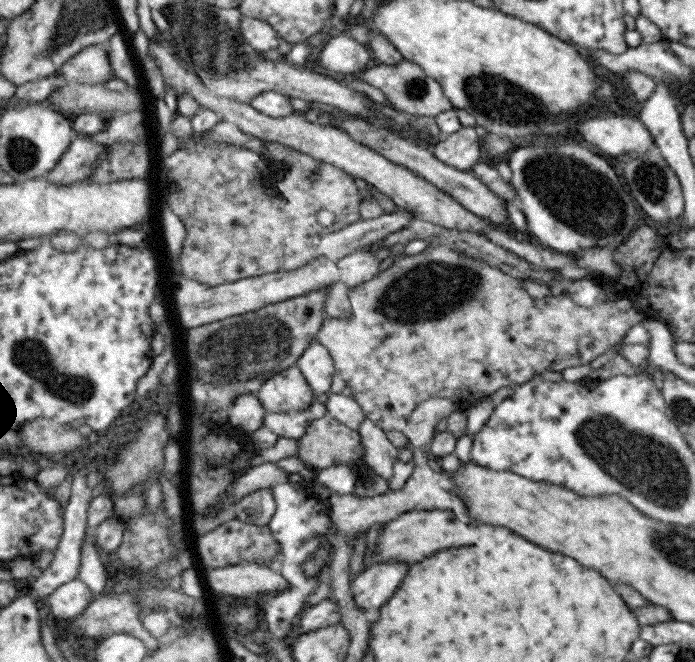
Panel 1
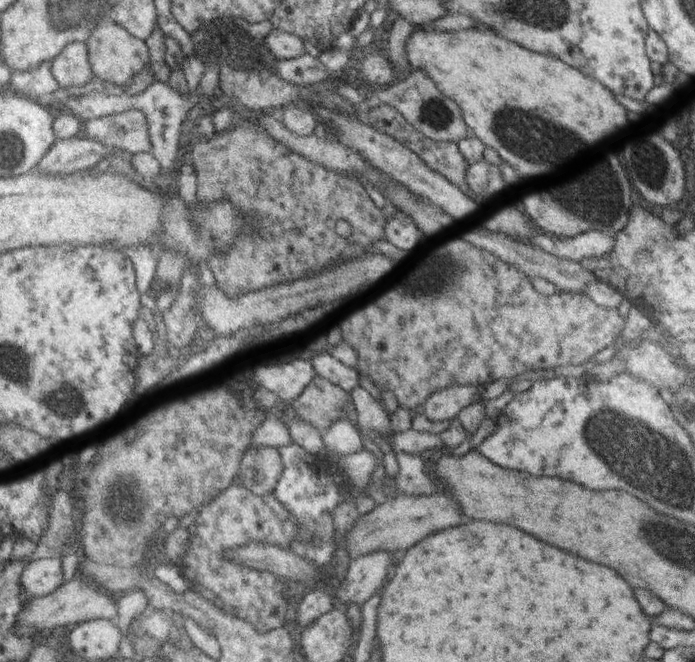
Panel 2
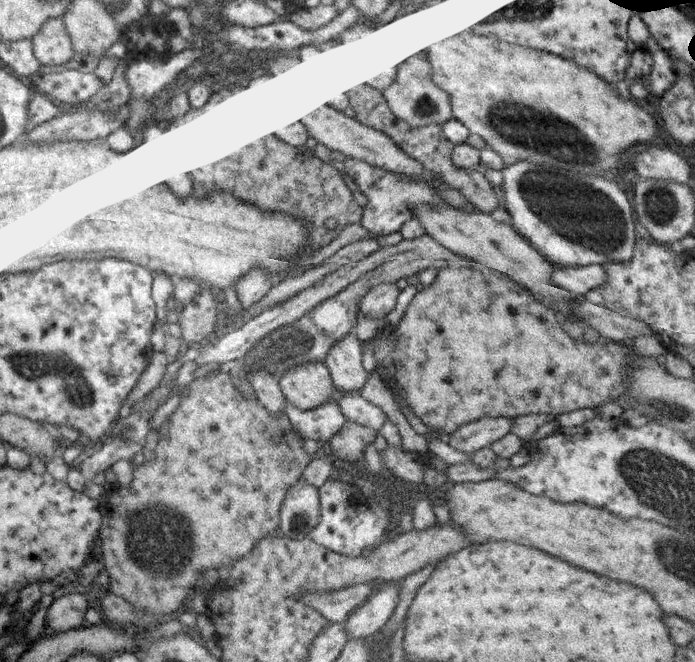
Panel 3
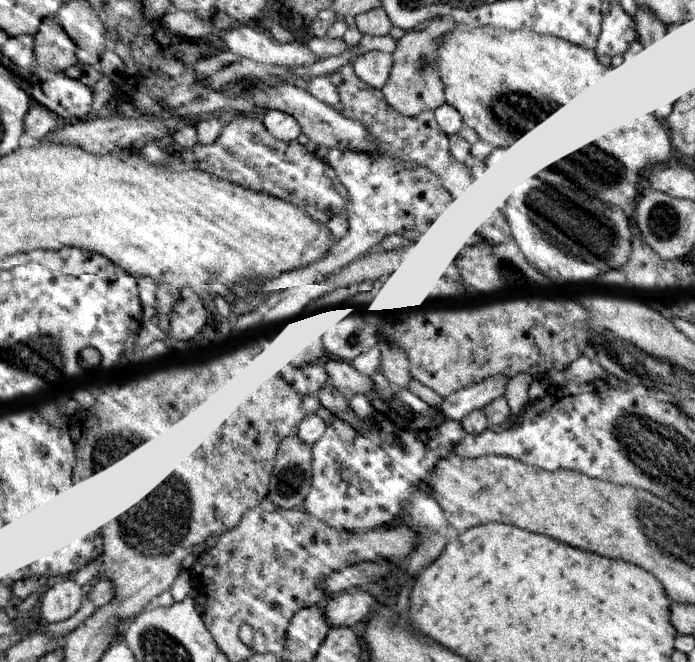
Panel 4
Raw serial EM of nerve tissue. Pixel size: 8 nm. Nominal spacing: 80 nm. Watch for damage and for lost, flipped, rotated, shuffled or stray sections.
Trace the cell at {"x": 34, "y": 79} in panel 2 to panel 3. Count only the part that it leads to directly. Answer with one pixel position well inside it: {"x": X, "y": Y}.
{"x": 19, "y": 54}

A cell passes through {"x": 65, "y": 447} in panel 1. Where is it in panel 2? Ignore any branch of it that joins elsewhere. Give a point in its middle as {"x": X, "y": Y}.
{"x": 21, "y": 445}

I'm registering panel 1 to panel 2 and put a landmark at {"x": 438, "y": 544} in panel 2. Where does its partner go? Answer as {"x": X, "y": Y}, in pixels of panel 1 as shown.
{"x": 441, "y": 562}

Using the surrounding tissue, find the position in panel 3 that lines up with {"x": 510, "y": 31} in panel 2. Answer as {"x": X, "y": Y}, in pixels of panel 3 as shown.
{"x": 496, "y": 26}

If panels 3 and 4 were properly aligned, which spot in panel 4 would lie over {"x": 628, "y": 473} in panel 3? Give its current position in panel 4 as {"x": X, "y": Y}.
{"x": 617, "y": 440}

